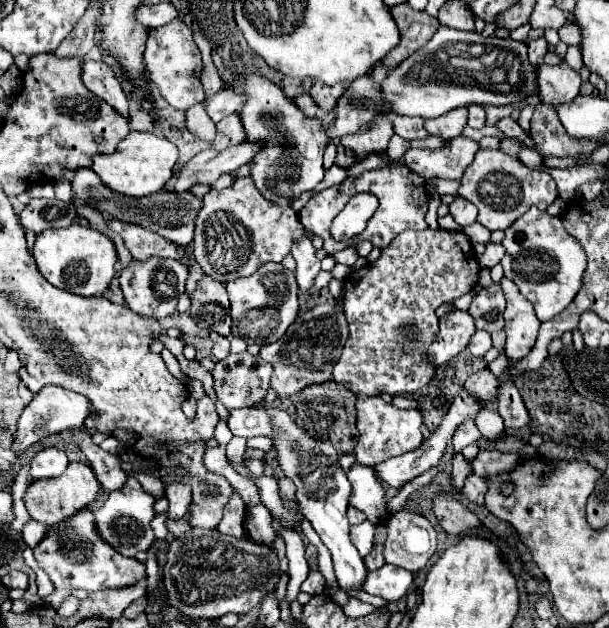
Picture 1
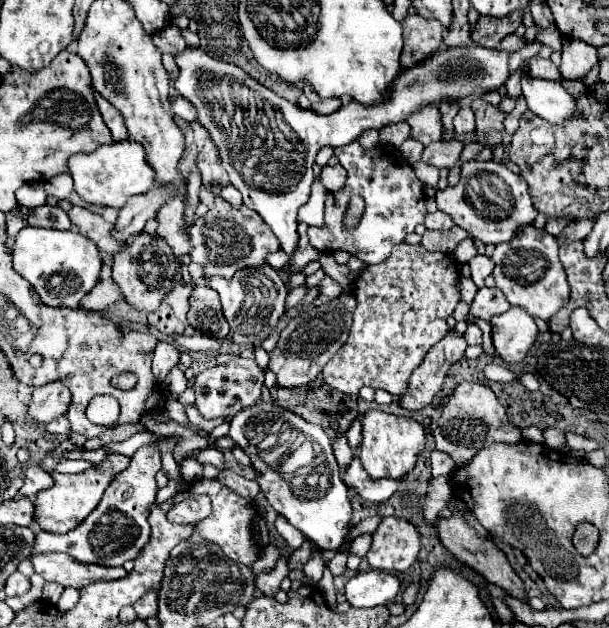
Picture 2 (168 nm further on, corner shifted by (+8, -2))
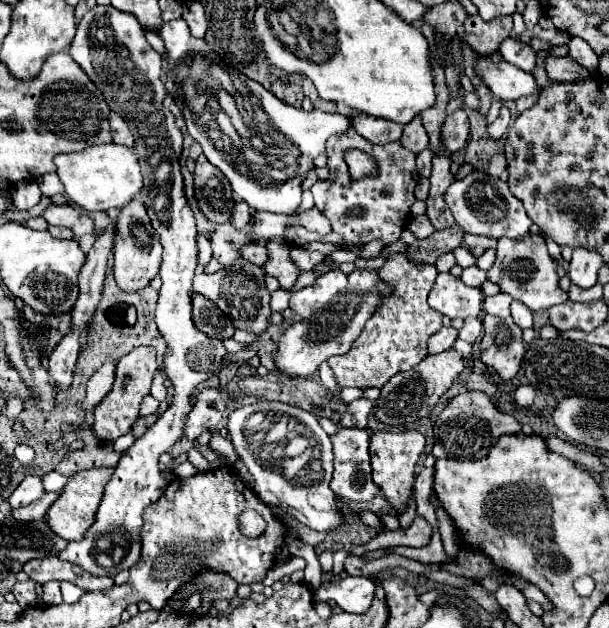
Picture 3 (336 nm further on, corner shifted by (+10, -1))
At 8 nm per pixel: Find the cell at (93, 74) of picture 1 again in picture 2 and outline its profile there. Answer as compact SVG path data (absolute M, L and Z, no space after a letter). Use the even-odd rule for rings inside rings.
M92 90L92 92L94 92L94 100L96 100L96 104L98 104L98 110L100 110L100 114L102 114L106 126L108 126L110 132L112 132L112 138L114 138L114 140L126 140L126 138L128 138L128 132L126 132L122 114L120 114L100 92L96 92L96 90Z

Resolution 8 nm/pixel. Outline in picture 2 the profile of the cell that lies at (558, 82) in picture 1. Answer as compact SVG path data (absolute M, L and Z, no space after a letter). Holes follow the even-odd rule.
M534 56L530 60L530 76L542 78L542 80L552 80L552 82L562 82L564 80L558 66L554 66L552 60L544 60L540 56Z

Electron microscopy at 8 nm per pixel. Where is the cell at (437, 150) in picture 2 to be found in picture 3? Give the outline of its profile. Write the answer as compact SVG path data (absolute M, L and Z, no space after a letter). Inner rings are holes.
M426 149L422 153L418 153L416 155L416 167L418 167L420 175L428 175L432 169L432 153Z

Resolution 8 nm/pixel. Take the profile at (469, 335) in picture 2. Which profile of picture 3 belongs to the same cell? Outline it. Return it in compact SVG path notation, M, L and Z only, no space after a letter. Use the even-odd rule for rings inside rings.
M480 317L464 319L464 325L460 329L458 339L466 341L466 343L474 343L478 337L482 337L482 321L480 321Z

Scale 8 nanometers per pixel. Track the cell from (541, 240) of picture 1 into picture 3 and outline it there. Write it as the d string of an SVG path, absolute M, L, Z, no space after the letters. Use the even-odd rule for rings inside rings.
M524 235L520 239L502 237L496 245L496 261L486 271L488 281L498 283L504 293L522 301L530 311L542 311L568 301L568 293L558 287L556 263L552 261L542 235Z

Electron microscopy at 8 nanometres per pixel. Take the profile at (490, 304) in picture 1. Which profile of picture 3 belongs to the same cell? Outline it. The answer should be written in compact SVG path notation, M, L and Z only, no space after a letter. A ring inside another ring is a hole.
M498 293L496 297L486 297L482 307L486 313L494 315L494 317L508 317L510 315L510 303L512 303L512 297L506 295L506 293Z

